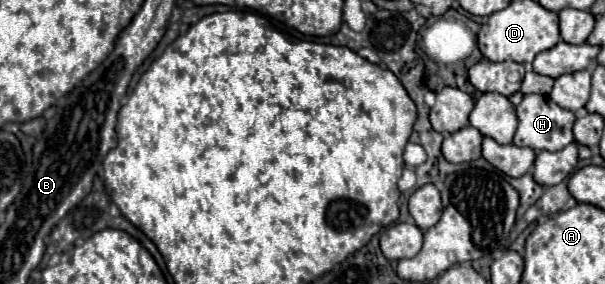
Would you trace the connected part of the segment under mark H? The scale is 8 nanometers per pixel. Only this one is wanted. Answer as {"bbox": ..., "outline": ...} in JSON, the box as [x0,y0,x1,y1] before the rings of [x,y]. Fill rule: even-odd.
{"bbox":[514,95,576,151],"outline":[[[524,95],[522,103],[516,107],[518,113],[518,129],[514,135],[514,145],[518,147],[530,147],[534,151],[560,151],[562,147],[574,143],[572,125],[576,121],[576,115],[568,109],[558,107],[550,97],[546,95]]]}

